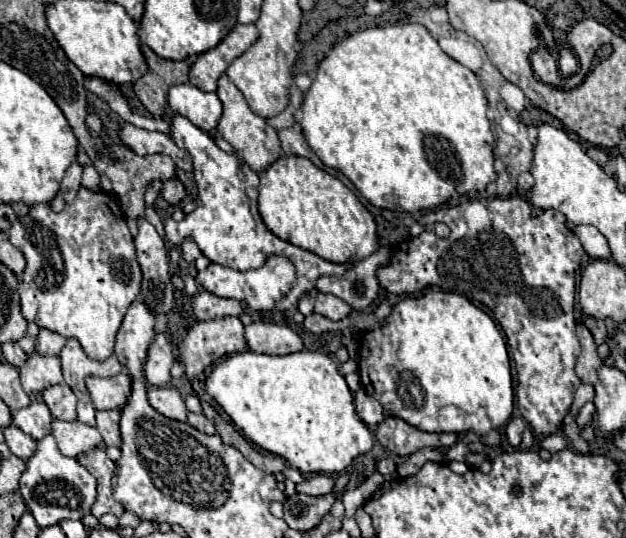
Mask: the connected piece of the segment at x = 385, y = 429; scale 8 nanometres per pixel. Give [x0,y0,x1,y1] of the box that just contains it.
[375,418,459,458]

